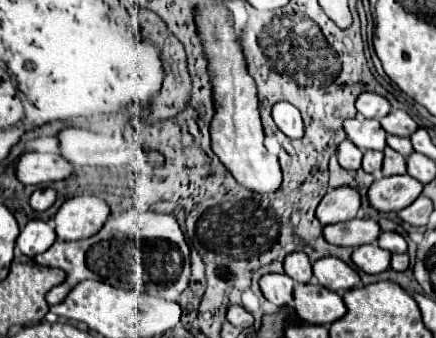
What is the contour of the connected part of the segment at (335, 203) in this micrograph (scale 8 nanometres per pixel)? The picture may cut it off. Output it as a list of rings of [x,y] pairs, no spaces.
[[[339,186],[327,190],[323,200],[317,206],[317,220],[321,224],[333,224],[333,222],[345,222],[355,218],[359,210],[359,192],[351,186]]]

